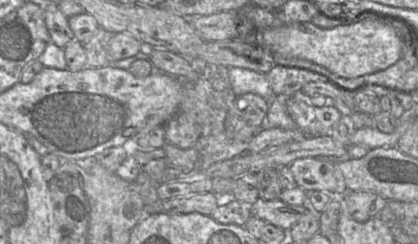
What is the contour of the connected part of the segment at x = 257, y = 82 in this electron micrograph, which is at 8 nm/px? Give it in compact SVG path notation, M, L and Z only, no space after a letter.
M232 67L229 68L229 79L236 96L254 93L267 101L270 101L274 96L266 74L249 69Z

